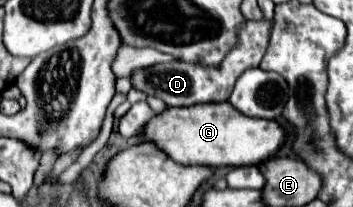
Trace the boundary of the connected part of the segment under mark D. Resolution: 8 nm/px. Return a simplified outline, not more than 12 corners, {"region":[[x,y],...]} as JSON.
{"region":[[274,19],[248,21],[220,67],[170,61],[132,85],[168,107],[222,103],[258,67]]}

